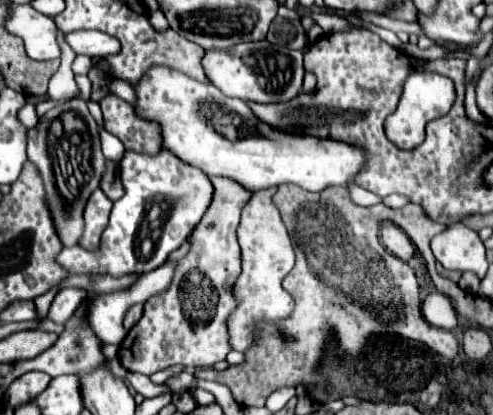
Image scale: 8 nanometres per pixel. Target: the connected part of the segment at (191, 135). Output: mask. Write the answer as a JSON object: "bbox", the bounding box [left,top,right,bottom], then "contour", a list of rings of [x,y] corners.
{"bbox":[132,65,364,191],"contour":[[[154,65],[152,69],[148,69],[148,73],[144,73],[144,77],[136,81],[132,89],[136,93],[134,113],[140,119],[160,125],[160,133],[164,141],[162,149],[176,153],[180,161],[188,165],[196,165],[198,169],[204,169],[204,173],[208,175],[230,177],[250,191],[272,187],[272,185],[284,185],[284,183],[296,183],[306,191],[322,191],[328,185],[346,187],[364,165],[362,149],[346,145],[346,143],[338,143],[332,139],[320,141],[314,137],[300,137],[300,135],[276,131],[270,125],[256,119],[256,115],[250,111],[246,101],[226,97],[212,83],[196,81],[188,77],[186,73],[168,69],[164,65]]]}

